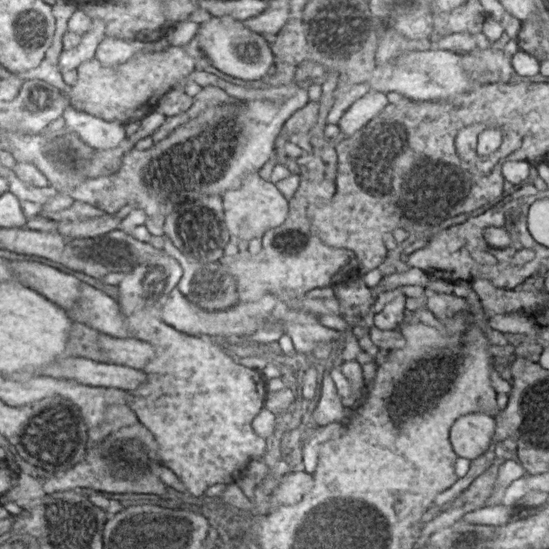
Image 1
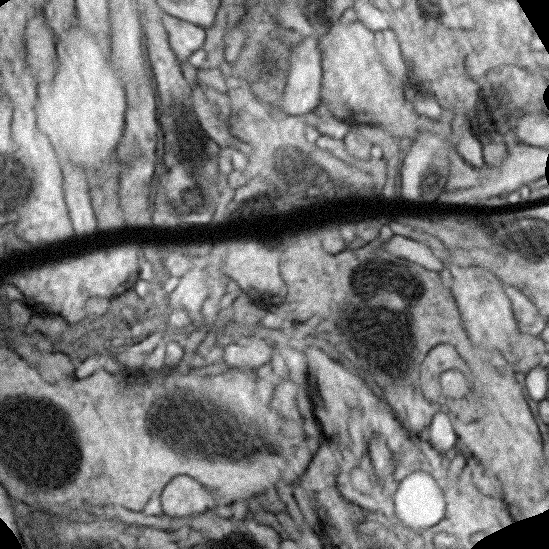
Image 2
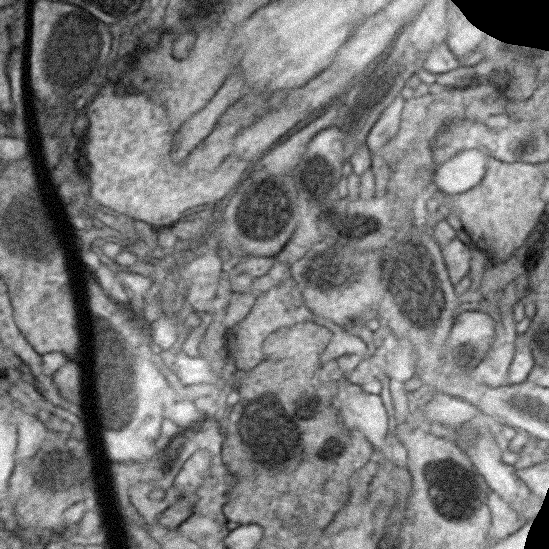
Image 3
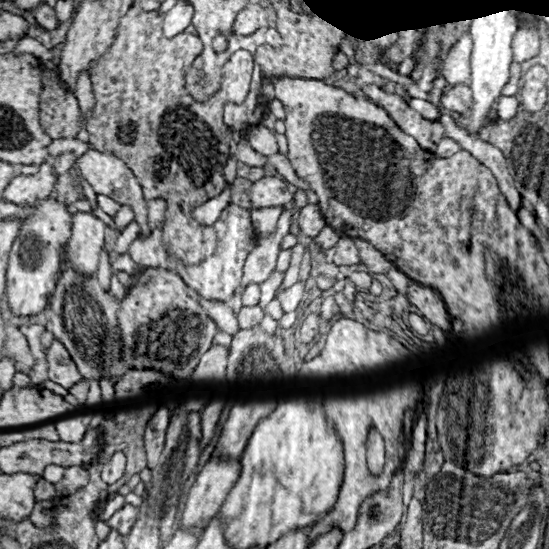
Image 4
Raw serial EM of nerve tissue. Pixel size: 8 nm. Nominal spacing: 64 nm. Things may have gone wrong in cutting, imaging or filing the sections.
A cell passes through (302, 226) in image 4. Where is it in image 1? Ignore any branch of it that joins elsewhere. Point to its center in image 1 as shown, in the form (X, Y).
(392, 339)

